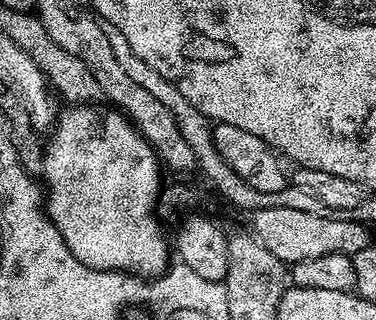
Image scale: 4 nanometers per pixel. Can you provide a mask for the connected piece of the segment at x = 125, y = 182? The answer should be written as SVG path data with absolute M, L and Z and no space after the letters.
M68 107L65 113L63 110L54 122L52 138L49 141L47 138L44 145L42 181L46 186L46 212L54 227L58 227L66 247L70 247L74 259L86 263L86 267L114 269L155 279L170 264L170 241L168 245L156 218L162 192L162 162L156 150L123 113L112 107L104 110L88 108L92 107Z

